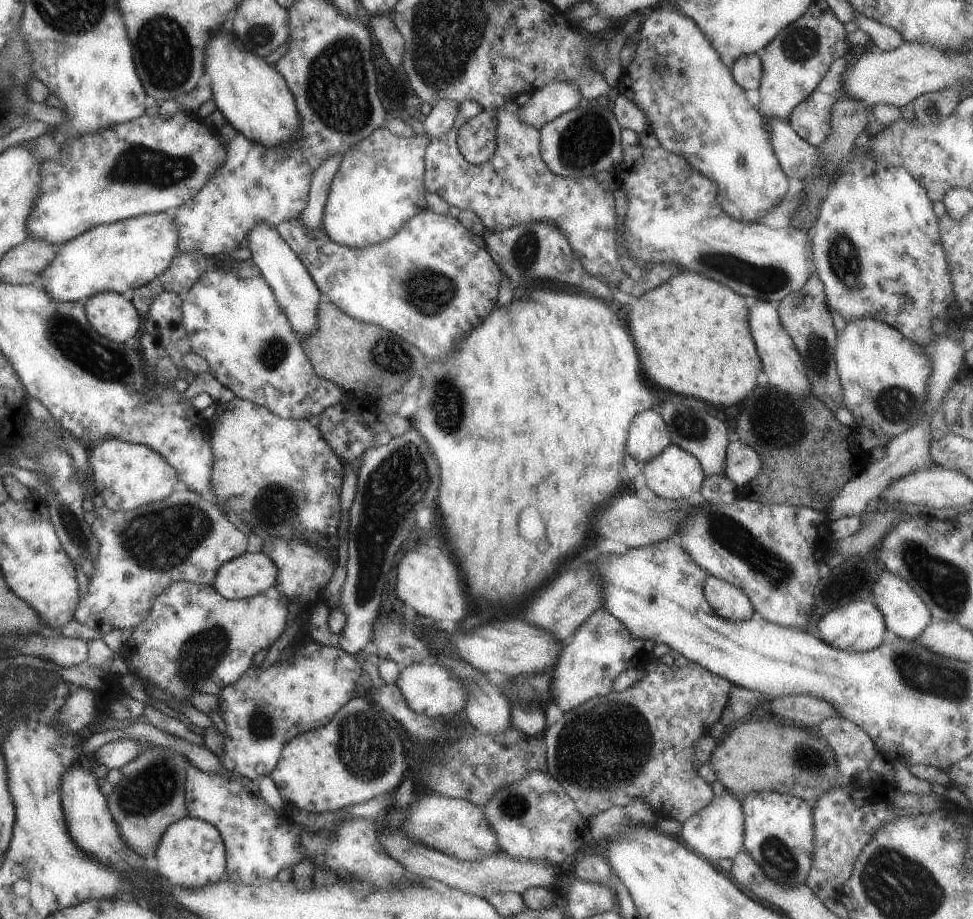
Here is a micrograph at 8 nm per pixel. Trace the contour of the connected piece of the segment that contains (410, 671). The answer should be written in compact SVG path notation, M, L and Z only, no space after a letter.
M434 660L402 667L394 685L399 689L408 709L428 717L439 718L445 714L461 711L466 701L466 689L450 670L441 667Z

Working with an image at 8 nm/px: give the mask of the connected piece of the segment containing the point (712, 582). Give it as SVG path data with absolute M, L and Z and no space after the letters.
M706 575L702 595L712 611L721 618L739 622L755 616L750 600L739 588L724 580Z

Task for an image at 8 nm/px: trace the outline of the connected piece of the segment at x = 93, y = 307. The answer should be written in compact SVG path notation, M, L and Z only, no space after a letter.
M105 291L84 302L84 313L90 327L114 343L132 343L139 335L141 318L127 295Z

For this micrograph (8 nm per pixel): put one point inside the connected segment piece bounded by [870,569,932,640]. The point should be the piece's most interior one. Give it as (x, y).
(904, 614)

